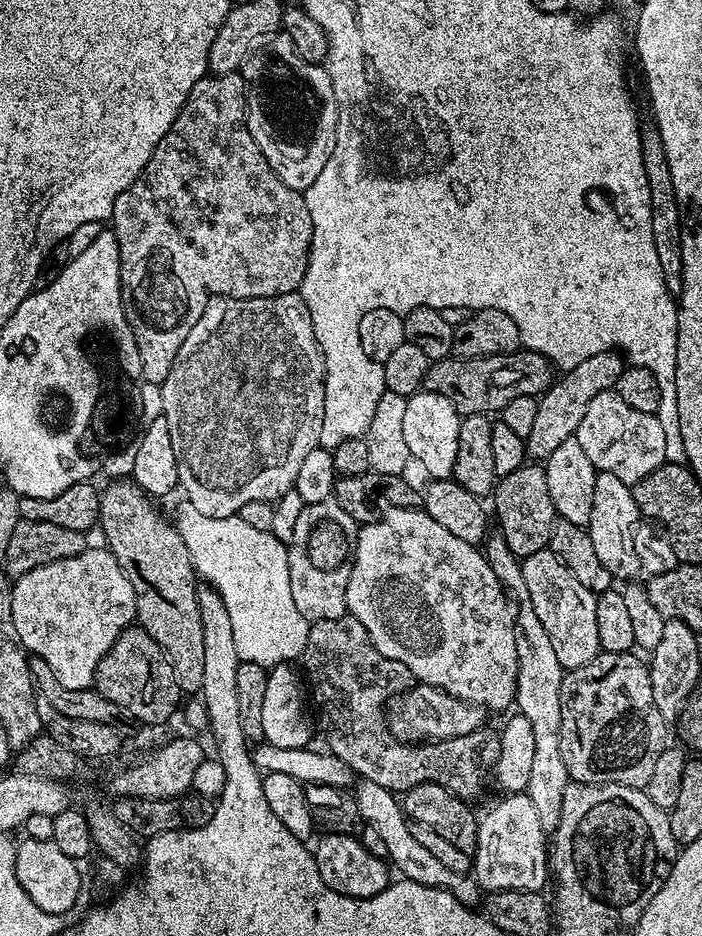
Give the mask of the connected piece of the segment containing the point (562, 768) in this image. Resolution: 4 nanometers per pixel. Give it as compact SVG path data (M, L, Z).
M524 598L514 608L514 627L516 629L516 653L518 654L518 674L516 675L516 698L514 701L519 715L532 724L534 730L534 762L530 765L530 782L526 794L530 802L534 802L534 810L538 810L538 818L542 818L545 830L555 829L560 821L562 810L562 794L570 783L566 766L562 762L562 754L558 746L560 737L560 687L564 681L566 669L558 662L558 654L554 654L554 646L550 646L550 634L538 622L538 614L534 614L534 606Z

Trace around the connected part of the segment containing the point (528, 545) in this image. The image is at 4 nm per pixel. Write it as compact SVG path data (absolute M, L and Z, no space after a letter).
M526 462L518 470L499 477L494 489L495 500L494 520L495 523L496 520L500 523L499 535L504 537L506 546L517 558L549 547L550 530L558 517L554 502L550 498L550 488L546 486L546 474L539 463Z

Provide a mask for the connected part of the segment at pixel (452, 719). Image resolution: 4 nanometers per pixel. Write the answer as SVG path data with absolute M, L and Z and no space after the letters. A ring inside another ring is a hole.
M416 682L399 695L393 695L386 705L386 726L393 736L405 742L449 740L472 736L484 724L484 715L477 707L465 703L448 692Z

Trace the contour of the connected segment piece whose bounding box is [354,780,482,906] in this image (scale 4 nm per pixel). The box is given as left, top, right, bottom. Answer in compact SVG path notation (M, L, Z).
M360 780L356 785L358 786L356 792L354 791L354 799L360 811L360 819L365 825L378 832L378 838L382 842L386 842L387 859L395 871L396 868L400 871L399 875L403 879L413 880L435 888L444 888L450 894L454 894L454 898L458 898L458 902L469 906L481 903L482 889L471 875L450 870L444 863L438 862L438 858L434 858L434 854L430 854L430 850L424 849L411 836L410 826L402 811L401 801L393 793L387 792L385 788L378 786L373 780Z

